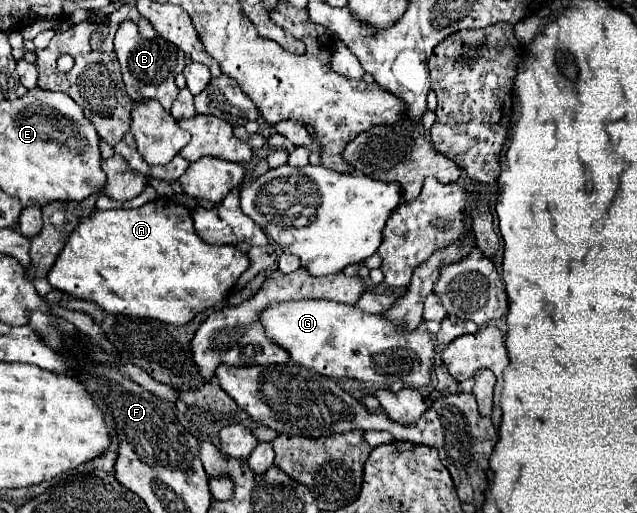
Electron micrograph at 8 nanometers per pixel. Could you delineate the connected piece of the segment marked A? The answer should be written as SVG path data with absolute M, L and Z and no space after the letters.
M158 197L140 209L94 211L90 217L84 217L52 265L48 281L54 289L66 291L76 299L98 303L106 313L124 313L170 325L186 325L200 311L228 299L238 277L248 267L248 255L240 253L236 247L214 247L204 243L194 231L194 221L186 205L180 205L174 199Z

